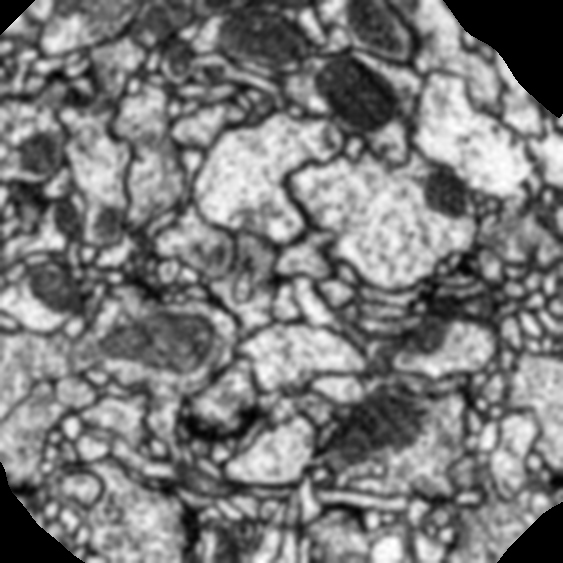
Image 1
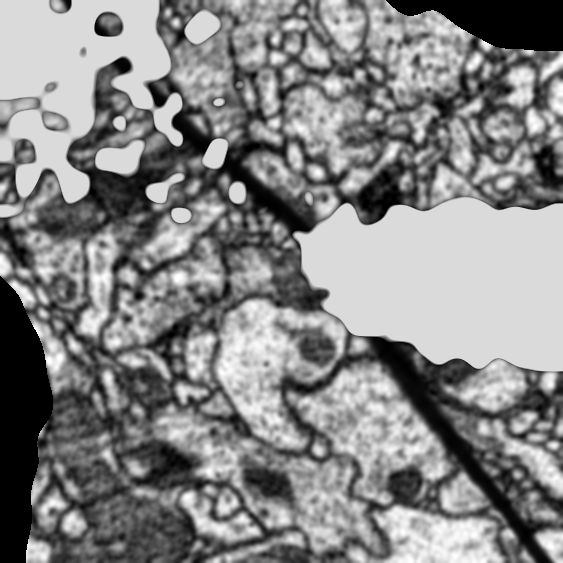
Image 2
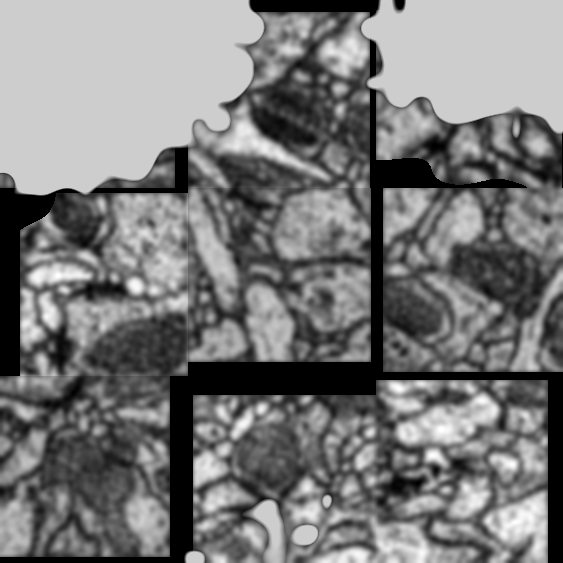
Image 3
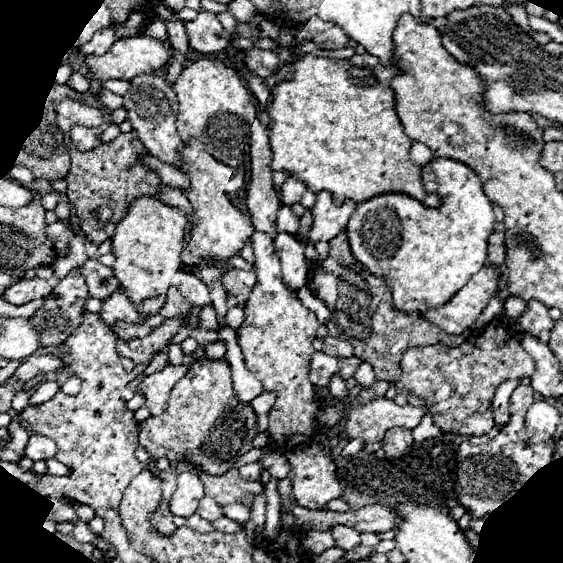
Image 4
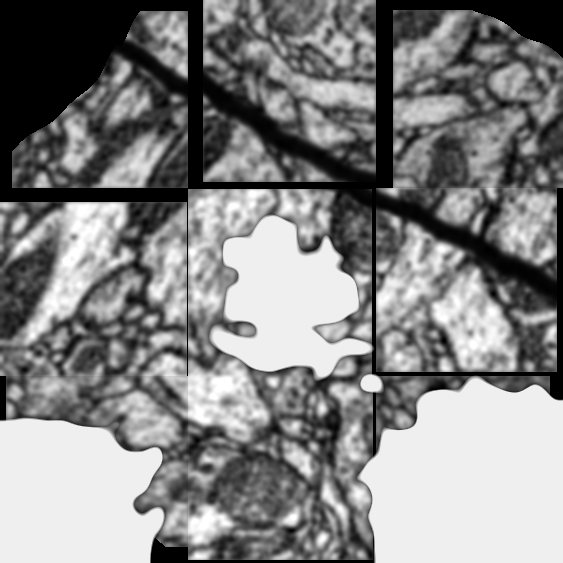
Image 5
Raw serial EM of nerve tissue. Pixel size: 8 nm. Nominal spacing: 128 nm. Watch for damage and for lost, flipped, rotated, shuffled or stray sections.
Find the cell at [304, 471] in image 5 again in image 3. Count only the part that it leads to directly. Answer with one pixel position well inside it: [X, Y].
[28, 457]

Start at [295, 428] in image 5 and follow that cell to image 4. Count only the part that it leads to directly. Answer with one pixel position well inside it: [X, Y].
[324, 366]

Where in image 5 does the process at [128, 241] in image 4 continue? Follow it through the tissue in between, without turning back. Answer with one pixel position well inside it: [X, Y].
[486, 347]

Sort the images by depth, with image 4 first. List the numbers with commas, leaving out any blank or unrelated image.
4, 2, 1, 3, 5

